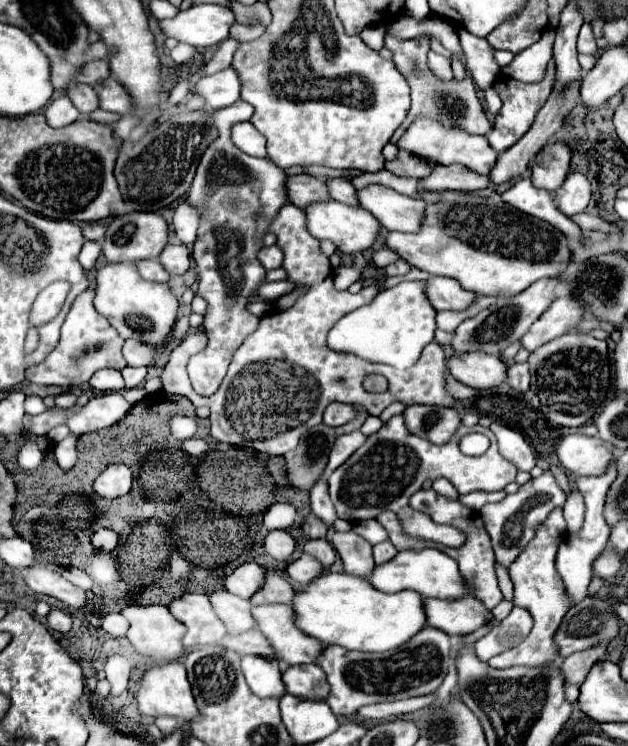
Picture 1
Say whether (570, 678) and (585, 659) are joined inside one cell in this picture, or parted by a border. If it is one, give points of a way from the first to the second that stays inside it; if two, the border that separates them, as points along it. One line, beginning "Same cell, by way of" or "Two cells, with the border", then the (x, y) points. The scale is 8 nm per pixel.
Same cell, by way of (574, 667)

